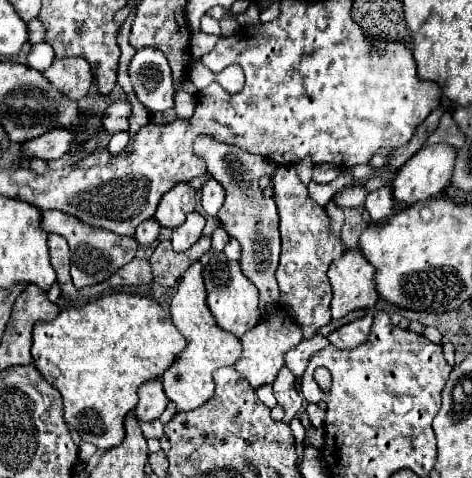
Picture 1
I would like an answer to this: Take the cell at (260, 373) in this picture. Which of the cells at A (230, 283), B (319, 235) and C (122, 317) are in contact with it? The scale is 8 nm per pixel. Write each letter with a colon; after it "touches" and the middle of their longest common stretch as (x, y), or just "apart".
A: touches (252, 327)
B: touches (294, 318)
C: apart

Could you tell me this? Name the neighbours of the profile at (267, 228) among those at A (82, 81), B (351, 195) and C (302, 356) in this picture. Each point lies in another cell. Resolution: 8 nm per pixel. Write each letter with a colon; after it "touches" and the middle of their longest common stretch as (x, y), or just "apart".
A: apart
B: apart
C: apart

